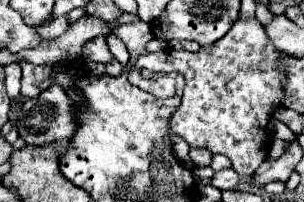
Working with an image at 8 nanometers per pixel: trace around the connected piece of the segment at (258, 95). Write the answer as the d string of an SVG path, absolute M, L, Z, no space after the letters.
M256 18L238 20L220 42L212 46L200 48L200 52L184 52L184 50L162 50L162 52L144 52L136 64L140 68L148 68L152 72L180 72L186 80L182 104L174 112L170 128L180 138L184 138L190 146L208 148L212 154L224 154L230 158L234 170L244 176L252 178L258 164L262 164L268 156L268 142L272 134L268 130L268 122L272 118L272 108L280 104L282 98L282 82L286 78L280 66L280 54L276 54L274 44L264 32L264 26Z

